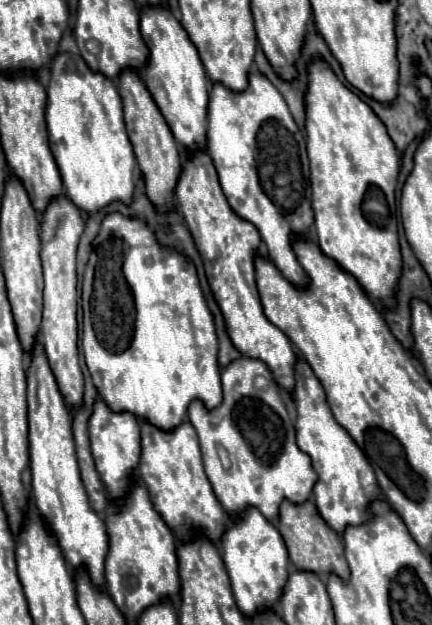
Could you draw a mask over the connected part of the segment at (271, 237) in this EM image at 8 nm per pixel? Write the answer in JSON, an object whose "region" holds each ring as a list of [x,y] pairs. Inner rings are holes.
{"region":[[[257,69],[249,71],[249,85],[245,91],[231,91],[223,83],[213,83],[207,105],[205,145],[207,145],[207,153],[215,163],[219,183],[233,211],[257,227],[267,247],[269,259],[283,273],[283,277],[291,281],[295,287],[305,287],[309,279],[293,253],[291,235],[295,233],[305,239],[311,239],[313,209],[311,209],[311,185],[309,185],[309,159],[305,151],[305,137],[299,131],[297,123],[293,121],[285,99],[281,97],[281,93],[277,93],[277,87]]]}

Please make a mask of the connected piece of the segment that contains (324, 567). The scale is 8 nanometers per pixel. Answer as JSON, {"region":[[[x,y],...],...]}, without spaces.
{"region":[[[311,499],[303,503],[283,501],[279,505],[279,521],[277,529],[289,549],[289,559],[295,569],[309,569],[315,573],[337,573],[341,579],[349,579],[349,567],[343,553],[343,539],[337,531],[333,531],[325,519],[319,515],[315,503]]]}

